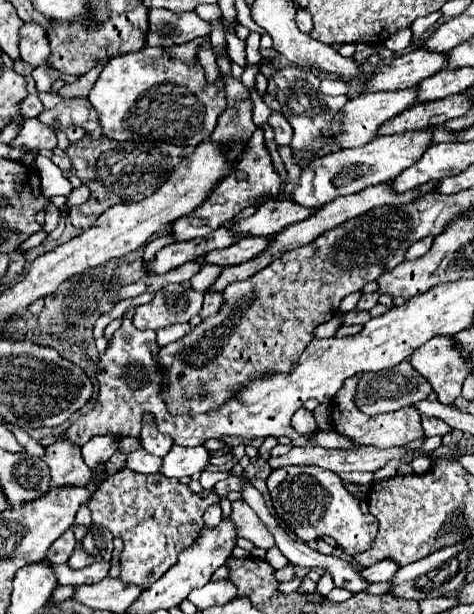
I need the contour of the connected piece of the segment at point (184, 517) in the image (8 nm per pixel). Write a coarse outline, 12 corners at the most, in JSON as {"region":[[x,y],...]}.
{"region":[[124,469],[88,507],[122,537],[120,581],[148,589],[192,545],[204,511],[246,477],[196,495]]}

